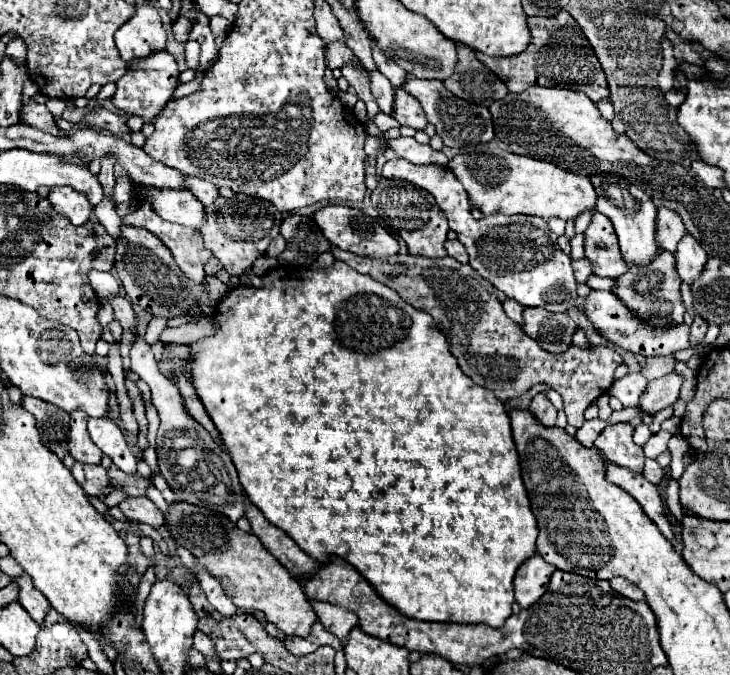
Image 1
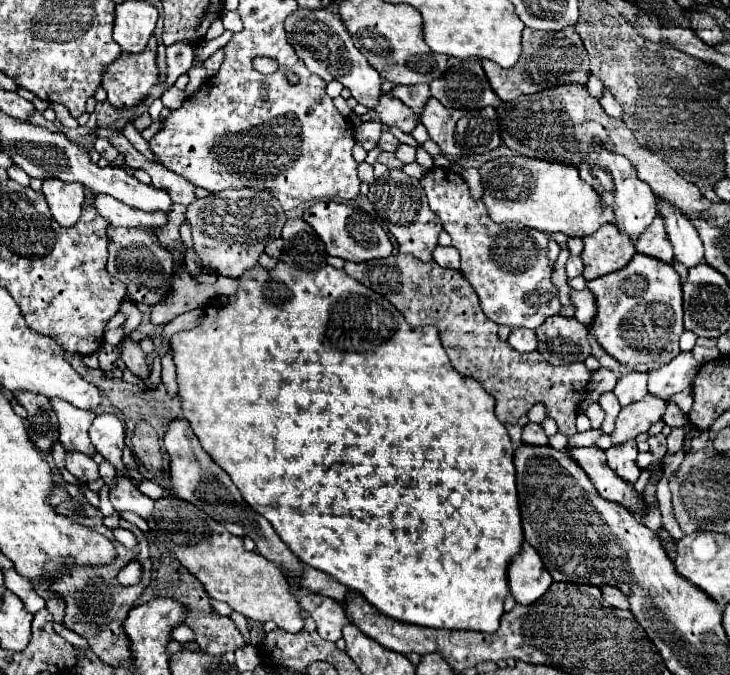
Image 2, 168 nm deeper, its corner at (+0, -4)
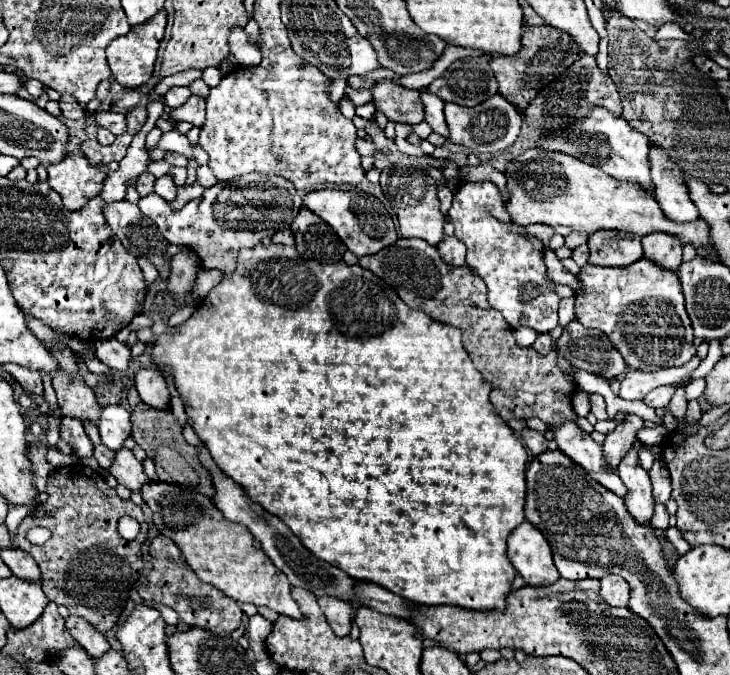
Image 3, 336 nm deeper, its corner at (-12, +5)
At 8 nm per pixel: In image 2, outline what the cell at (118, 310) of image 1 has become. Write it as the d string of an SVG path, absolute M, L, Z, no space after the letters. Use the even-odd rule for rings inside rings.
M122 341L120 343L120 349L122 349L122 359L126 363L126 367L142 381L148 379L148 365L146 365L146 355L142 353L142 349L138 347L138 343L134 341Z

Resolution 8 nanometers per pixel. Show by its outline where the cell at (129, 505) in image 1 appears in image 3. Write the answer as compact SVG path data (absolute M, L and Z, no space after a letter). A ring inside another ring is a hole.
M120 448L116 452L116 460L110 466L110 474L118 480L118 484L126 486L130 492L140 492L146 484L150 484L142 464L134 458L132 450L128 448Z

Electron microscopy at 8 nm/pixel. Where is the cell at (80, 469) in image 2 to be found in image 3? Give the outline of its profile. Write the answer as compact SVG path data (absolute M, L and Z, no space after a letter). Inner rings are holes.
M64 416L62 426L60 426L60 438L72 446L78 458L94 456L94 444L90 442L88 434L84 432L84 426L78 420L68 420L68 416Z

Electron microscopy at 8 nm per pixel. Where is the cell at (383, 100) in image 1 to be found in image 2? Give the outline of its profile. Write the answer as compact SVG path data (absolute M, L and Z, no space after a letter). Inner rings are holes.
M298 7L296 13L288 15L284 21L284 29L288 33L288 43L296 49L296 55L304 61L304 65L316 73L320 79L324 81L338 81L344 87L348 87L352 91L352 97L372 109L378 105L380 99L380 75L376 73L376 69L372 69L372 65L368 65L368 61L364 61L364 55L356 49L356 45L352 43L350 33L346 31L344 23L328 13L328 9L304 9Z

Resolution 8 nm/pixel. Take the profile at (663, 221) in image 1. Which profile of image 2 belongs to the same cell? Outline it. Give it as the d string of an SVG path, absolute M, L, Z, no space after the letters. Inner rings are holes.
M658 215L652 225L638 237L636 245L636 253L648 255L648 257L658 257L664 263L672 263L674 261L674 251L672 251L672 243L668 241L668 235L664 231L664 221Z

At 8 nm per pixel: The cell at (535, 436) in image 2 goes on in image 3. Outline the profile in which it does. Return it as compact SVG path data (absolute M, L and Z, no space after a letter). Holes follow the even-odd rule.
M532 428L522 430L522 440L524 440L526 448L528 448L534 456L540 454L540 452L544 452L544 450L548 448L548 440L546 440L546 436L544 436L542 432L538 432L538 430L532 430Z

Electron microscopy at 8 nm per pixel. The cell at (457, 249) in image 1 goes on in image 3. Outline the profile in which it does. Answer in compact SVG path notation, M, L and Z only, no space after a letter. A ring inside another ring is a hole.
M444 236L436 248L444 262L448 262L452 266L466 264L466 246L456 236Z

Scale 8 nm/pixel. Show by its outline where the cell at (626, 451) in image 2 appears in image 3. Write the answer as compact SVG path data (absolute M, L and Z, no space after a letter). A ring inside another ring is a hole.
M632 448L620 462L618 466L618 476L628 488L626 494L626 506L628 512L640 522L640 524L650 524L652 512L654 512L654 498L652 498L652 486L650 486L650 476L648 472L640 466L638 460L638 450Z

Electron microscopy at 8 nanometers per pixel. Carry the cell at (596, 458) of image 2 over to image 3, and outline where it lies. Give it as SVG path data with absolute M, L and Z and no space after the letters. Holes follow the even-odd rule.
M568 422L550 428L554 430L558 448L566 452L566 456L576 460L576 464L584 466L588 472L604 472L606 460L604 460L602 446L596 444L588 432Z

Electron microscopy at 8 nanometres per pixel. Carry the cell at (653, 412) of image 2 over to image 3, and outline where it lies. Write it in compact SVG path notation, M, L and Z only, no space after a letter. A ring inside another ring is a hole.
M628 414L620 422L620 426L616 426L616 430L606 436L602 450L604 450L604 456L606 456L606 464L608 464L606 468L610 472L616 470L616 464L620 464L622 456L626 456L626 452L632 448L640 428L644 428L644 420L638 414Z

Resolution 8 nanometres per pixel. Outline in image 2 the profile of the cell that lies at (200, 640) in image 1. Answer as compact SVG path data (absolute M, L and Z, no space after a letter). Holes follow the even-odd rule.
M178 625L172 629L170 637L178 643L188 643L188 641L192 641L192 629L188 625Z

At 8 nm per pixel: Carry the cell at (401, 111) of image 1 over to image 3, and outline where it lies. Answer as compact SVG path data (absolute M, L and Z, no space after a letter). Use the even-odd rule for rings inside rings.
M380 80L372 88L374 106L382 110L388 120L420 124L424 120L424 106L420 104L418 90L408 90L394 80Z

